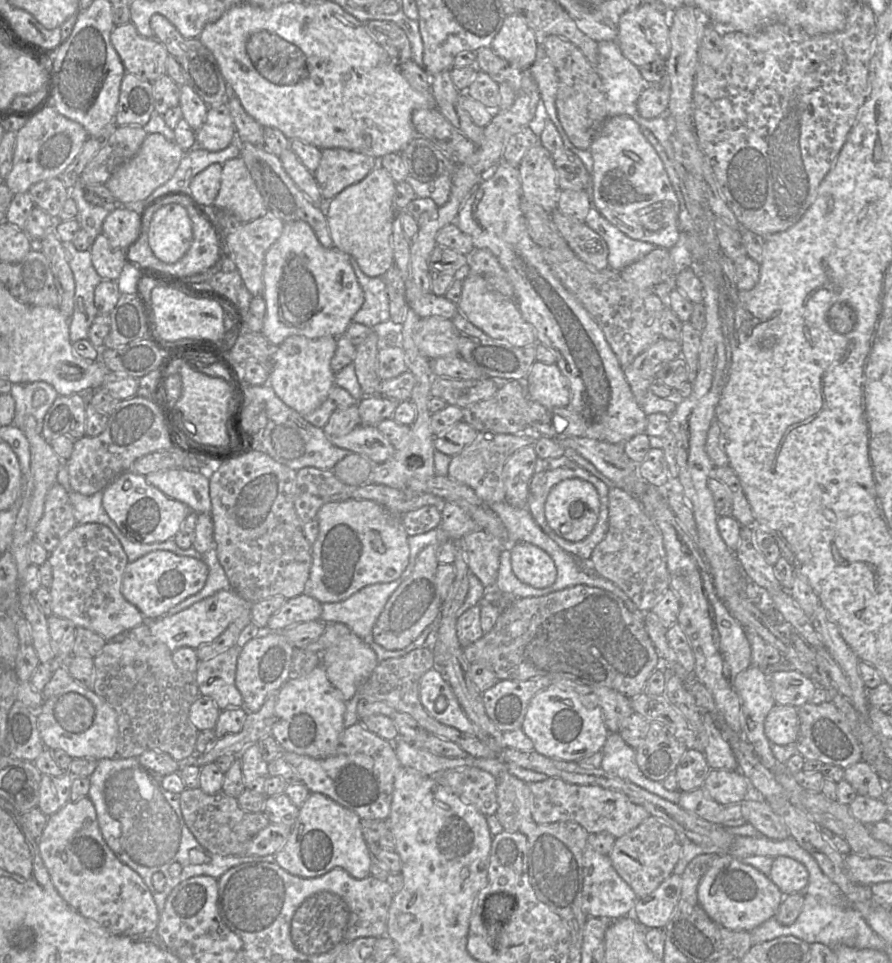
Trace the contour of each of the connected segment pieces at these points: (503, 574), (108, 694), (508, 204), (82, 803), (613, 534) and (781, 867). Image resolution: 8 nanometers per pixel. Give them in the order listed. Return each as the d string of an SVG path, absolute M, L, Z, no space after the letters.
M502 549L500 566L495 584L488 590L498 590L504 595L513 595L516 598L541 596L548 594L548 590L538 589L521 582L513 573L511 555L508 549Z
M142 624L108 640L93 658L91 690L117 713L117 757L138 757L146 751L160 751L176 761L186 761L196 753L200 731L190 721L189 711L201 695L195 673L178 669L172 653L150 633L146 624Z
M502 161L484 173L486 176L461 205L453 224L471 237L476 249L488 250L498 259L514 288L513 300L517 308L536 332L537 343L556 353L556 365L567 379L570 390L570 402L567 406L583 419L592 439L623 444L634 436L645 433L647 415L631 391L624 367L598 324L557 279L545 262L541 248L529 234L522 210L523 198L518 165L510 166Z
M88 797L69 802L50 815L37 841L41 858L53 885L74 910L117 935L154 935L159 923L160 912L154 901L153 893L142 877L122 863L108 846L101 833L94 804Z
M620 486L609 488L608 493L609 528L605 538L594 548L589 561L594 571L621 588L633 603L643 612L649 612L669 588L670 576L663 536L655 522L643 509L639 500Z
M787 856L774 858L768 876L784 895L804 891L809 880L806 866Z

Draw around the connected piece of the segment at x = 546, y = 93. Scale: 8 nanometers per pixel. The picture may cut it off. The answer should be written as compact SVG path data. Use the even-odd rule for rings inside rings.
M541 44L538 47L536 59L528 69L528 72L538 85L541 103L549 119L554 122L557 119L555 98L558 89L558 77L555 67Z

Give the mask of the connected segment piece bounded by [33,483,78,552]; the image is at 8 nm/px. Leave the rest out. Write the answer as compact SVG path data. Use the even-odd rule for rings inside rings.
M56 483L46 495L43 516L36 526L33 541L52 552L76 525L69 493Z

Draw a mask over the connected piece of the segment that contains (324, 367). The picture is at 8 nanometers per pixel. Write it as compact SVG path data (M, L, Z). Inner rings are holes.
M296 335L287 338L279 348L276 364L270 372L268 384L265 385L270 386L287 406L305 416L317 409L335 386L331 359L337 348L337 337L312 339Z

